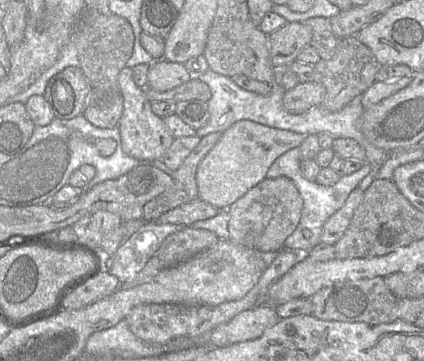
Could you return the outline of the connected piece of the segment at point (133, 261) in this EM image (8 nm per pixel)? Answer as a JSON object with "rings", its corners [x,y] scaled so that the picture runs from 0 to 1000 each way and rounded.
{"rings":[[[340,618],[262,709],[264,734],[257,751],[250,723],[241,753],[257,753],[274,765],[285,789],[311,778],[349,720],[368,704],[389,659],[439,629],[422,620]]]}

